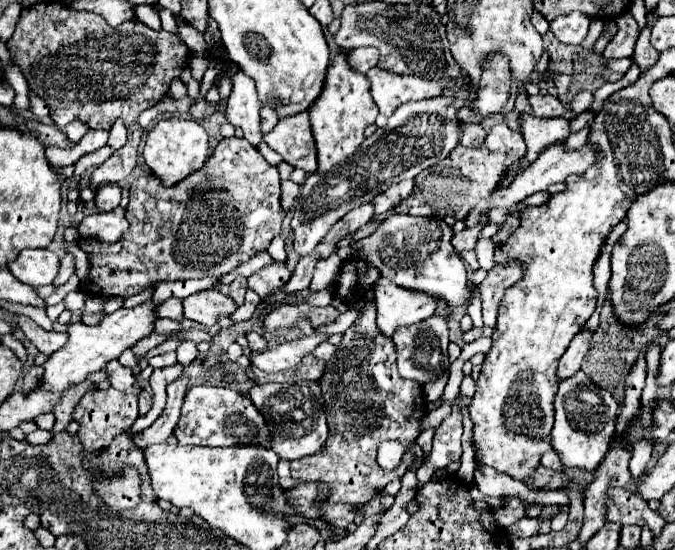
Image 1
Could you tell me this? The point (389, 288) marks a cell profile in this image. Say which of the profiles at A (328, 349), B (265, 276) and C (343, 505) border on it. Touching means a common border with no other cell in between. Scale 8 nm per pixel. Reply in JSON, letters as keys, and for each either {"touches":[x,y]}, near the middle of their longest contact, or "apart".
{"A":"apart","B":"apart","C":{"touches":[375,323]}}

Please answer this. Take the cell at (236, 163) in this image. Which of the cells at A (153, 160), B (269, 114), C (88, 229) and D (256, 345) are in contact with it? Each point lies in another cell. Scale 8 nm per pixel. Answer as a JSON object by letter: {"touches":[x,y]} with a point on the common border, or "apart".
{"A":{"touches":[182,178]},"B":"apart","C":{"touches":[112,242]},"D":"apart"}

